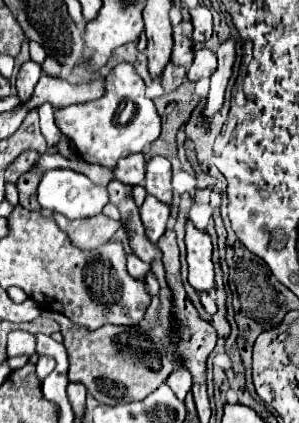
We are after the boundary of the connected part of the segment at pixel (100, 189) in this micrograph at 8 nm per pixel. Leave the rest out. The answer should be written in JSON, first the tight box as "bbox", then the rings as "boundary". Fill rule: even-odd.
{"bbox":[39,170,109,218],"boundary":[[[49,170],[39,184],[39,204],[53,212],[61,212],[67,218],[91,218],[101,214],[105,204],[109,202],[109,194],[105,186],[93,184],[87,176],[77,174],[73,170]]]}

